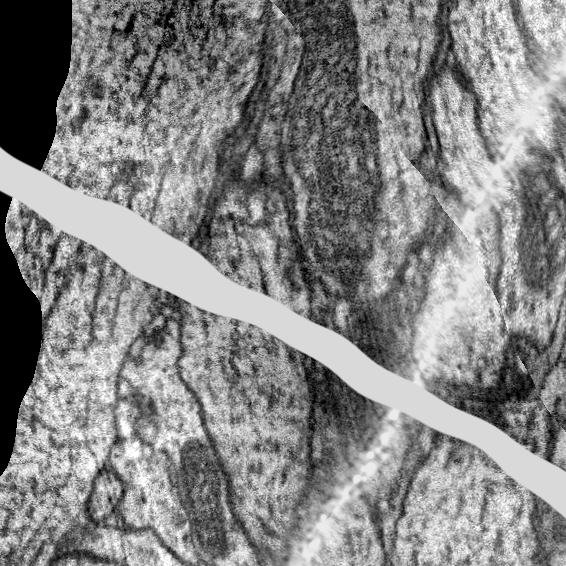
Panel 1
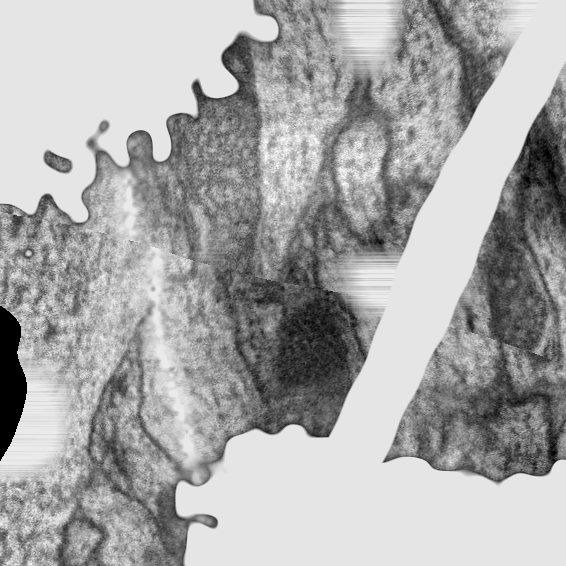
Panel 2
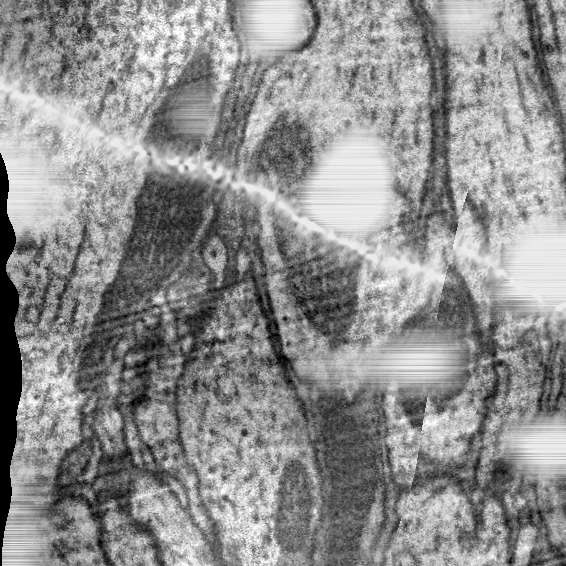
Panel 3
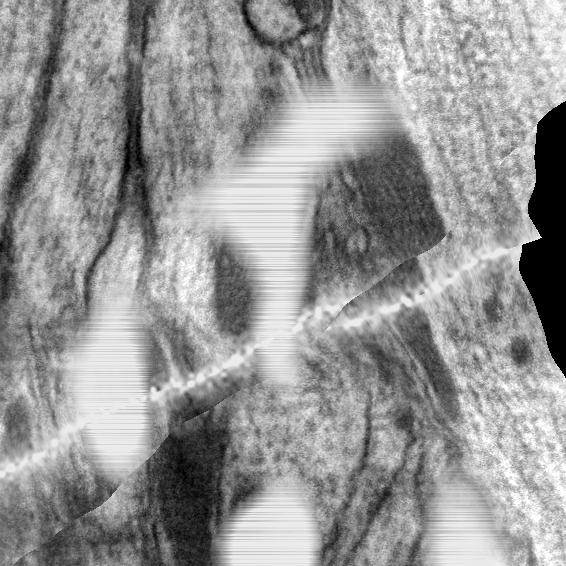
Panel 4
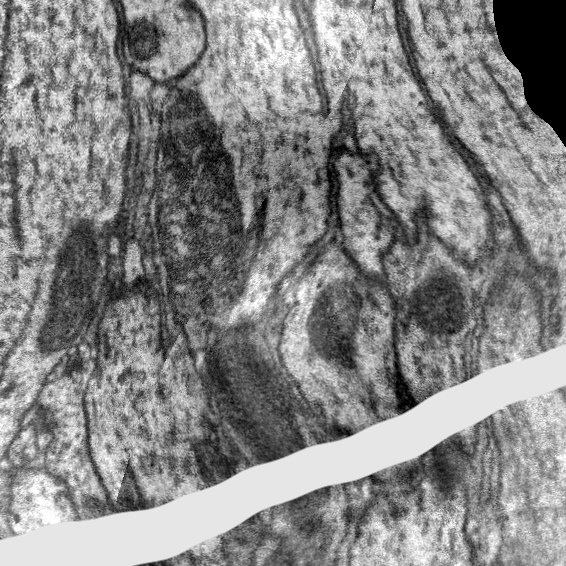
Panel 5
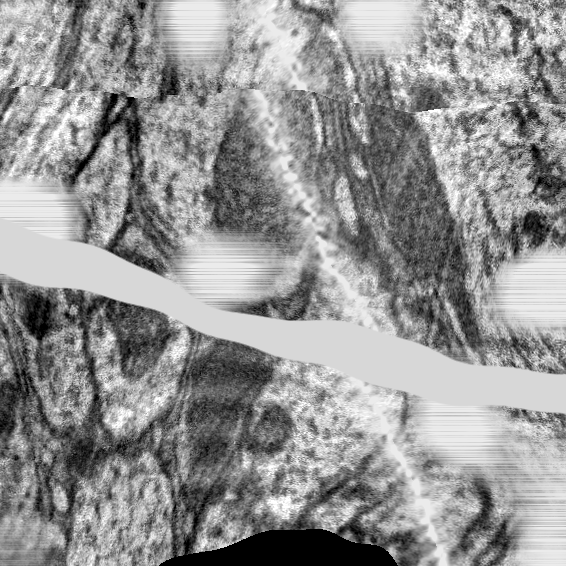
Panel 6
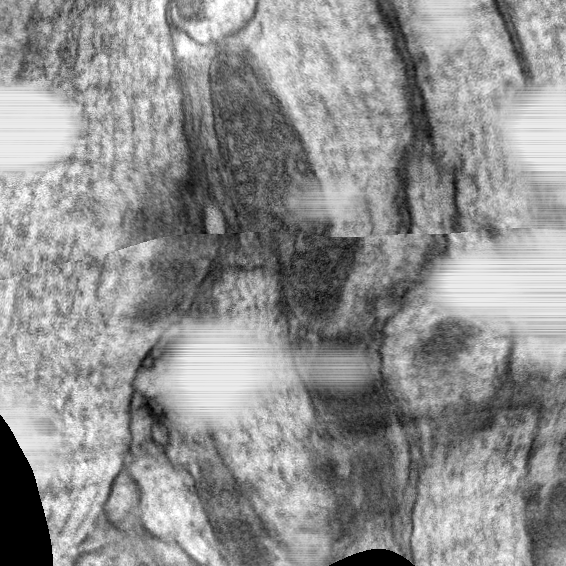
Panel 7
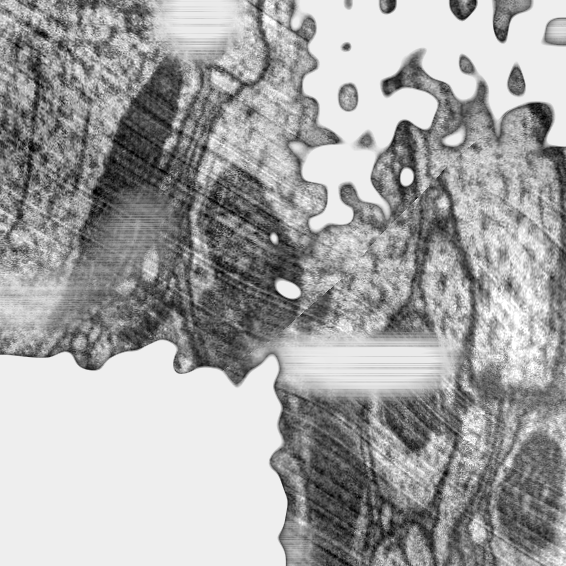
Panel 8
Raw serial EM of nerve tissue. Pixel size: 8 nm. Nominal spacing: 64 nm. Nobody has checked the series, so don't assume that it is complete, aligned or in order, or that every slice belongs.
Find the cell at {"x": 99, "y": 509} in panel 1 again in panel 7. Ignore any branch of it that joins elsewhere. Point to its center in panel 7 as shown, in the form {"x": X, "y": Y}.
{"x": 125, "y": 495}

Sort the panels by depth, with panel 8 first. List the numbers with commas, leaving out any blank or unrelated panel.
8, 3, 4, 6, 5, 7, 1, 2

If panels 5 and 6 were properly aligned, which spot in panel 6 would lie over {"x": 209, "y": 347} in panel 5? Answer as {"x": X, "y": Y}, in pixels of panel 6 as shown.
{"x": 269, "y": 305}

